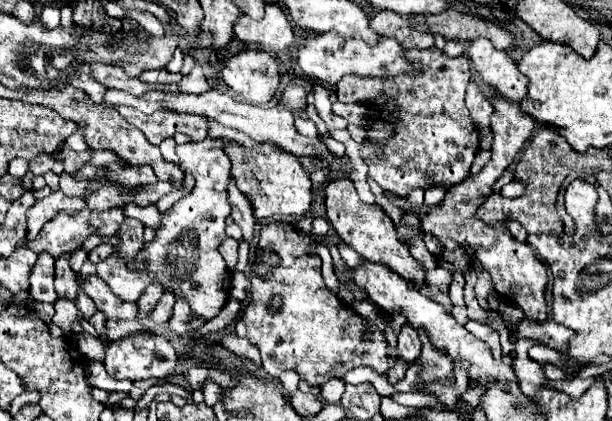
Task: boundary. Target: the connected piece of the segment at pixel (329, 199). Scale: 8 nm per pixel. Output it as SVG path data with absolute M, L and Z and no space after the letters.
M337 178L331 180L325 186L325 208L327 208L327 218L331 220L333 228L337 230L337 234L341 236L343 242L347 242L353 250L357 250L365 260L369 262L381 262L385 264L389 270L393 270L395 274L399 274L403 280L411 282L413 288L423 288L425 286L425 268L419 260L415 260L409 254L407 244L399 238L395 222L383 212L381 206L373 204L367 206L359 200L355 186L349 178Z

